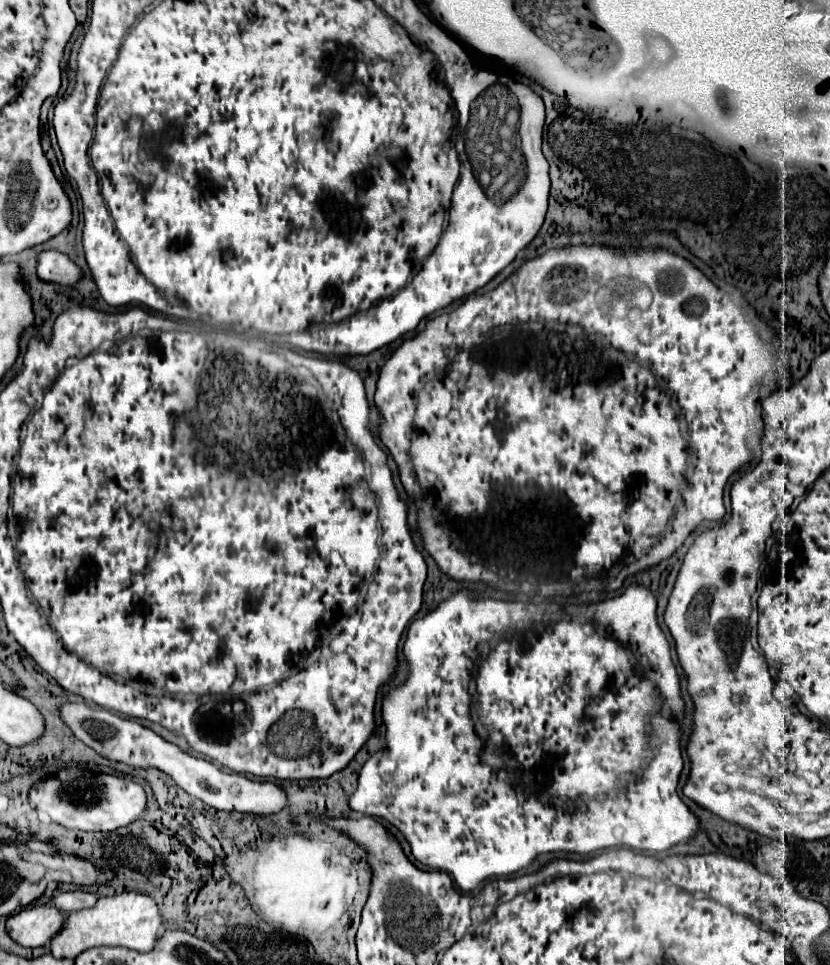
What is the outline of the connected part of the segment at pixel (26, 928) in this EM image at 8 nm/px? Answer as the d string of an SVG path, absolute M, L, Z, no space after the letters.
M26 907L6 919L8 935L24 947L42 947L64 925L64 915L52 907Z

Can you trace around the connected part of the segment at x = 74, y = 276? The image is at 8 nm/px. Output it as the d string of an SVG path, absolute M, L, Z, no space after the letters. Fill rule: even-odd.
M46 251L38 255L38 277L50 283L76 287L82 281L82 269L74 261L70 261L68 255Z

